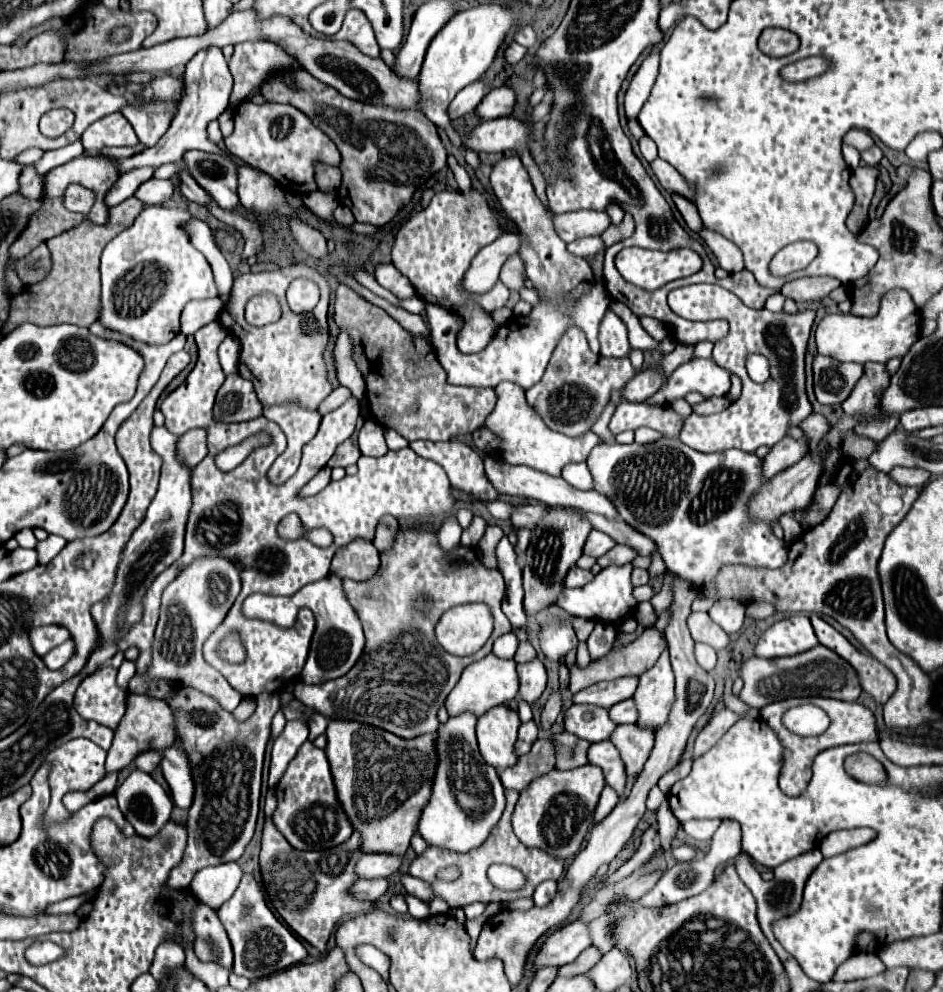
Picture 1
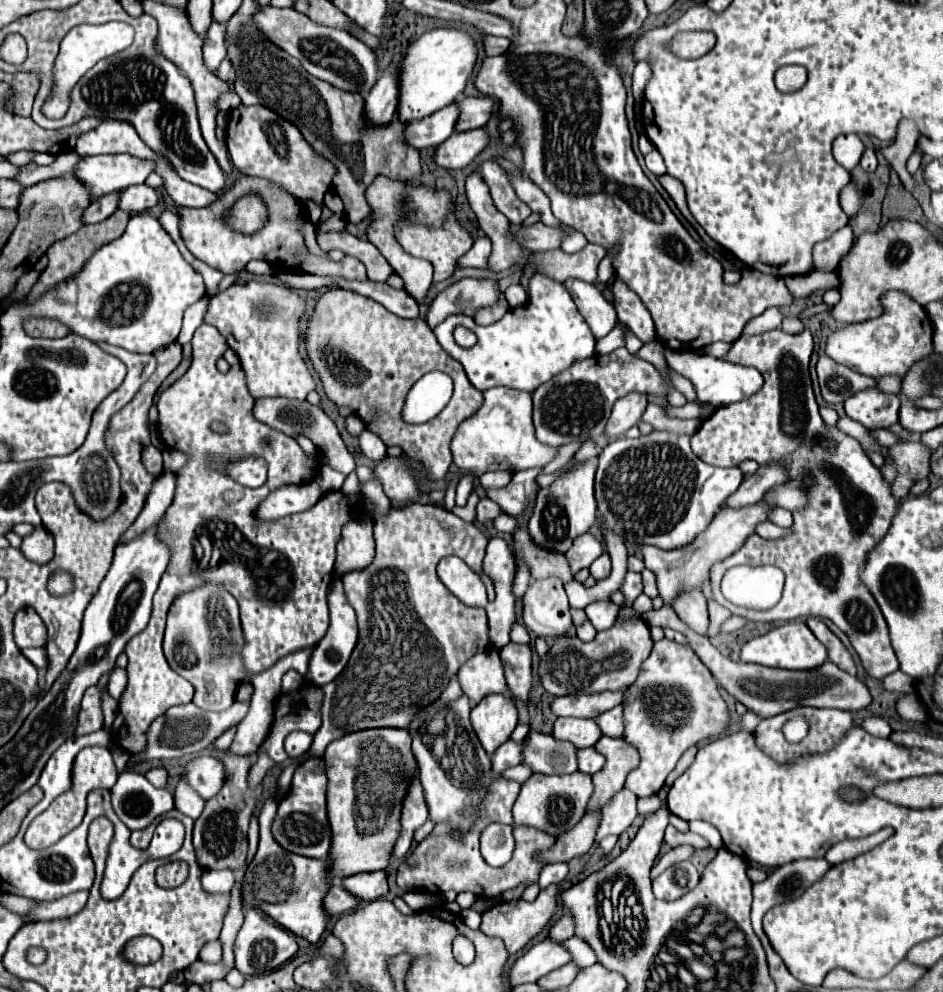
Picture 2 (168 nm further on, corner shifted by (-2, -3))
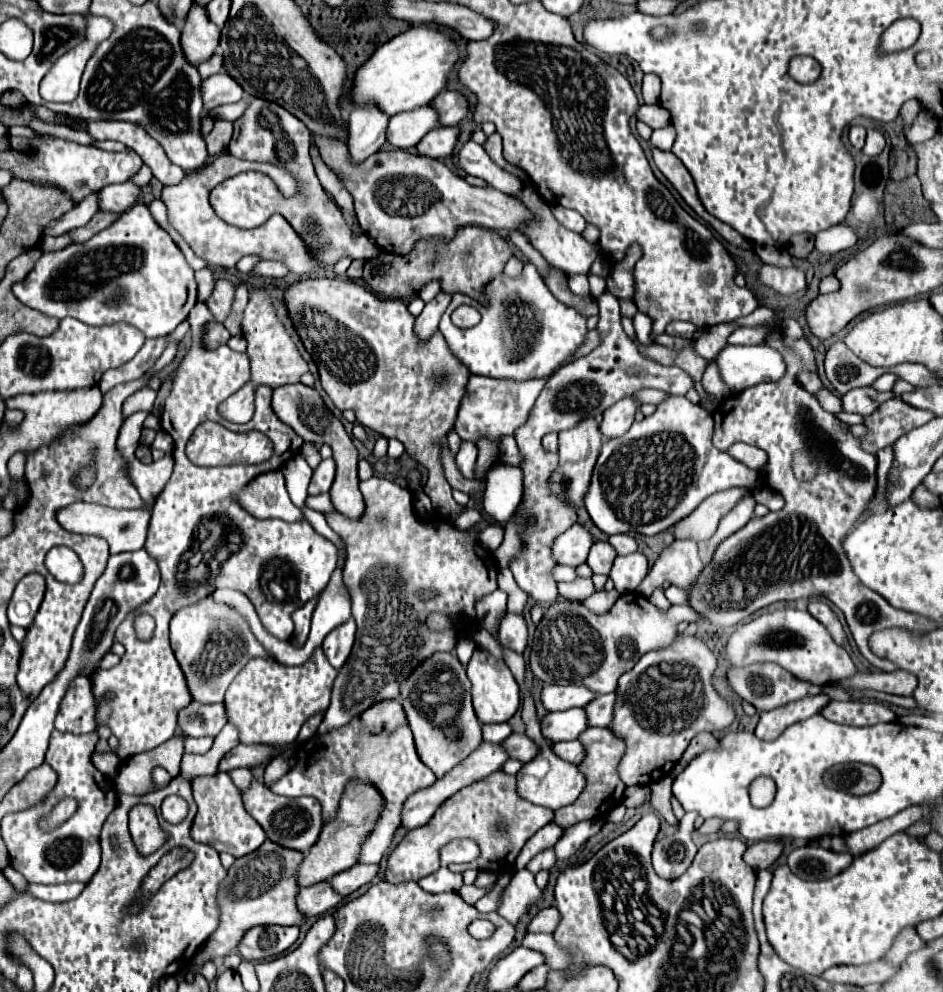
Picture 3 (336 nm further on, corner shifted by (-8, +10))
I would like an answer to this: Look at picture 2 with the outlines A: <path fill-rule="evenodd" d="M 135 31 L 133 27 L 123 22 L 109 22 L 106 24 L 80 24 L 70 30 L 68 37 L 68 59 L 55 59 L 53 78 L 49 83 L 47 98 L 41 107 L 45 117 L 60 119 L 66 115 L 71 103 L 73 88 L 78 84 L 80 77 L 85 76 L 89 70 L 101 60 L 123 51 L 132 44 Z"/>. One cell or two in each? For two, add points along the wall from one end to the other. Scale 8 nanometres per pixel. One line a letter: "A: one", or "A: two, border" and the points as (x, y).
A: one

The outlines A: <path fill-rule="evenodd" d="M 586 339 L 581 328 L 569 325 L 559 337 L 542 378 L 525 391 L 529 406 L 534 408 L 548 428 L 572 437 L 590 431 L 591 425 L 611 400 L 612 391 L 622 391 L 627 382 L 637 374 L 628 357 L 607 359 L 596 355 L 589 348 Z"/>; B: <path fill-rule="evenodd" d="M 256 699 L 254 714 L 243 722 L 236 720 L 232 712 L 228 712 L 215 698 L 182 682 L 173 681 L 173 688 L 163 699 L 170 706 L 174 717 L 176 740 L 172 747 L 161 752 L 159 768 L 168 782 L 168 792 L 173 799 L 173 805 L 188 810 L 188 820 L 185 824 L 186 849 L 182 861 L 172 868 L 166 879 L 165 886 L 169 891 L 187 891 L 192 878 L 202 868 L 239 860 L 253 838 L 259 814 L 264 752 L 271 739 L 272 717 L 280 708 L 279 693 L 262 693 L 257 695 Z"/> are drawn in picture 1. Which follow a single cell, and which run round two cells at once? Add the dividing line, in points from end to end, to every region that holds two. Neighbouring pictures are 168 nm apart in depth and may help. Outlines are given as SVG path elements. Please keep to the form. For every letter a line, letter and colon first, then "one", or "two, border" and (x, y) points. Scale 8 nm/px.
A: one
B: two, border (173, 745), (185, 755), (189, 766), (190, 780), (193, 784), (193, 796), (188, 810)

